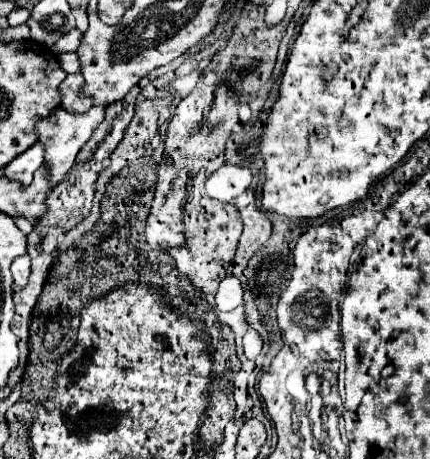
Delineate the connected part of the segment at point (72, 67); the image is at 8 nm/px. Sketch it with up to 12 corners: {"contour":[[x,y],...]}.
{"contour":[[61,53],[59,63],[65,73],[79,71],[77,53]]}

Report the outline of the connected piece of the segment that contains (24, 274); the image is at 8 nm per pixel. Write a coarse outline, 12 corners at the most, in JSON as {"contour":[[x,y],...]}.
{"contour":[[29,255],[13,261],[13,289],[19,291],[29,279]]}

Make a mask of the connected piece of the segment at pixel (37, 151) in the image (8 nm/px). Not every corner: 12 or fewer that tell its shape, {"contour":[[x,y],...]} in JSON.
{"contour":[[39,141],[5,167],[5,177],[29,185],[43,165]]}

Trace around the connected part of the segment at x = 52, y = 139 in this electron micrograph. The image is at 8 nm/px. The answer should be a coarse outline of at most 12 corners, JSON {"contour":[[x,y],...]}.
{"contour":[[105,107],[55,109],[37,123],[57,185],[75,165]]}

